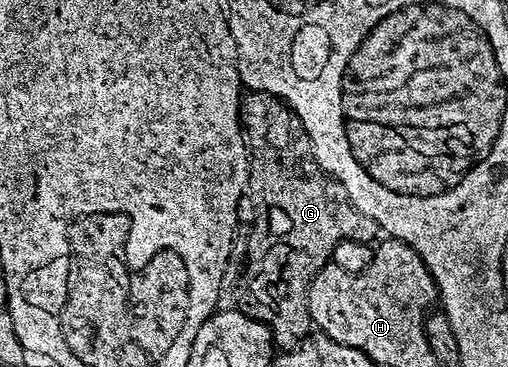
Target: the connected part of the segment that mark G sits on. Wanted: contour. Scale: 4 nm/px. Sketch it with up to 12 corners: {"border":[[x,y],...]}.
{"border":[[248,91],[235,306],[288,349],[338,244],[378,228],[288,104]]}

